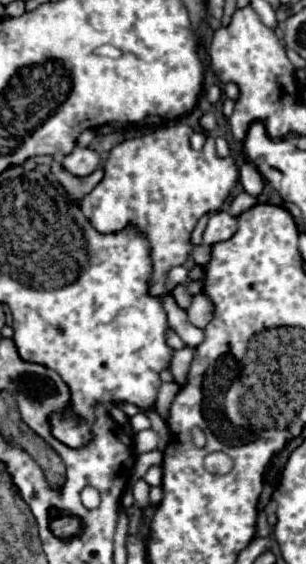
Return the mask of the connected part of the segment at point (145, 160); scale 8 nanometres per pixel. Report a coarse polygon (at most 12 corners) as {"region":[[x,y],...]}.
{"region":[[170,122],[110,151],[92,225],[148,233],[160,295],[238,185],[214,137]]}

